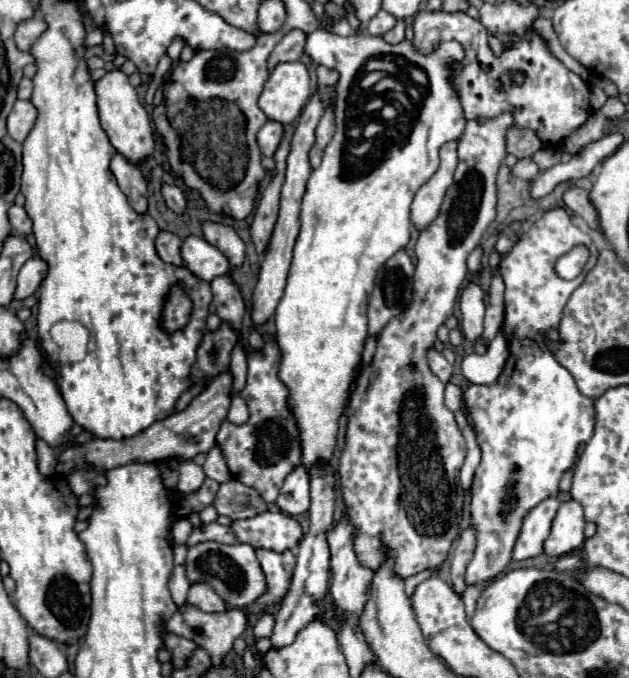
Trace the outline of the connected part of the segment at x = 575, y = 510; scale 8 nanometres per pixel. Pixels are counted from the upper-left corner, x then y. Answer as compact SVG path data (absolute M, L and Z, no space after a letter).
M577 501L561 503L561 507L553 517L551 533L543 543L545 553L549 557L563 557L573 553L585 541L583 529L585 529L585 519L581 505L577 505Z

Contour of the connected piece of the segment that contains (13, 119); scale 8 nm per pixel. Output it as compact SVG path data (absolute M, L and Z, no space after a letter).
M15 101L15 107L11 111L11 115L7 117L7 131L9 135L23 143L29 135L29 131L33 129L35 125L35 119L37 119L37 113L35 113L35 107L31 101Z

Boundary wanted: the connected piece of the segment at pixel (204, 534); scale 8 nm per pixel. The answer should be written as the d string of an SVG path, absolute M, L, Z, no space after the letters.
M211 523L211 525L203 525L203 529L193 529L189 541L187 541L187 547L193 547L197 545L199 541L217 541L217 543L237 543L237 537L233 533L231 527L225 527L225 525L219 525L219 523Z

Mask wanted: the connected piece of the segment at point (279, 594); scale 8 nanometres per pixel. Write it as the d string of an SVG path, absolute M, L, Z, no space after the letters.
M257 549L257 559L261 561L263 573L267 577L267 593L247 609L249 613L263 611L263 607L283 599L295 569L295 555L291 551L277 553L271 549Z

